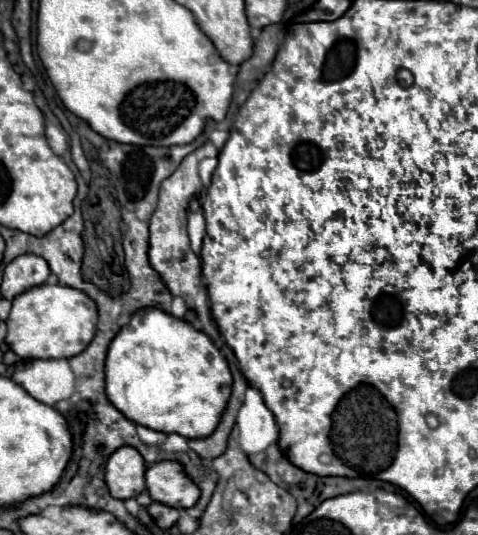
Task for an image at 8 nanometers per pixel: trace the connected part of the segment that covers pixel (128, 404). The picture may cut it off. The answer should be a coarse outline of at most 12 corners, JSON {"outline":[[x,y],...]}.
{"outline":[[138,310],[106,356],[134,424],[208,438],[232,376],[212,340]]}

